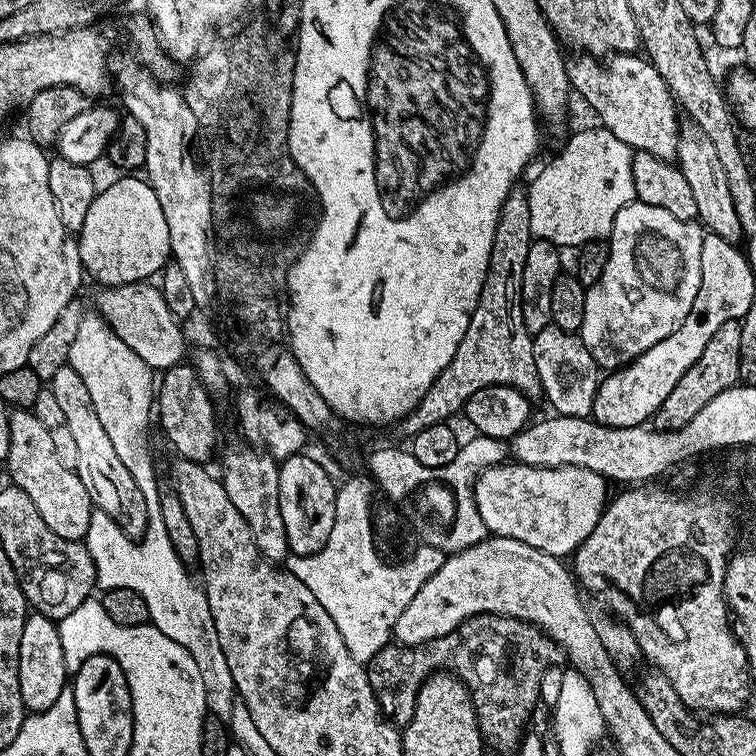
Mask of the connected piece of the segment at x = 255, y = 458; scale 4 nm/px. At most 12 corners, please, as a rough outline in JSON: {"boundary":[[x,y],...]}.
{"boundary":[[244,442],[224,454],[223,489],[260,555],[289,550],[279,463]]}

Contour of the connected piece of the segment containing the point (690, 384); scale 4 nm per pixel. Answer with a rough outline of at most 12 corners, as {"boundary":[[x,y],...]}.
{"boundary":[[725,322],[678,378],[655,427],[686,426],[741,379],[740,322]]}

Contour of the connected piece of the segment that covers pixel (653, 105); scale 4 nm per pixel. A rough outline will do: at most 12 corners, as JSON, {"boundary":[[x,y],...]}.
{"boundary":[[591,54],[566,74],[614,138],[675,161],[682,120],[640,54]]}

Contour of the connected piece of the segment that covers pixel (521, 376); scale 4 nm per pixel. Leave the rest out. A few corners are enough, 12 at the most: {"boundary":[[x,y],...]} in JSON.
{"boundary":[[527,191],[502,202],[488,273],[446,370],[399,421],[411,438],[473,394],[541,395],[522,270]]}

